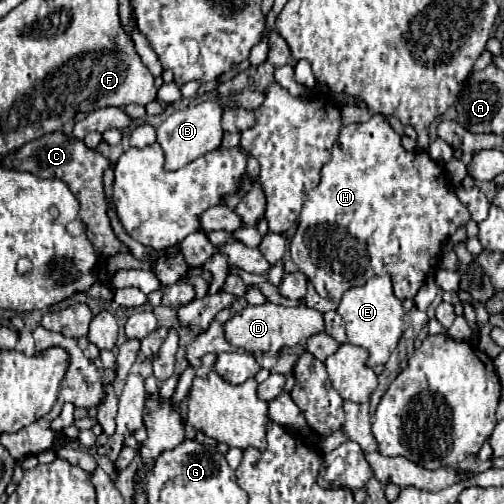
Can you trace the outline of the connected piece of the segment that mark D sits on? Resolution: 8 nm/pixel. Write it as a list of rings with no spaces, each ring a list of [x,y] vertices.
[[[266,301],[264,305],[248,305],[234,317],[230,317],[224,325],[224,337],[228,343],[234,347],[242,347],[248,353],[278,353],[282,347],[296,347],[304,343],[308,337],[314,333],[324,331],[324,319],[322,313],[316,309],[310,309],[306,305],[296,305],[296,307],[284,307],[284,305],[274,305]]]

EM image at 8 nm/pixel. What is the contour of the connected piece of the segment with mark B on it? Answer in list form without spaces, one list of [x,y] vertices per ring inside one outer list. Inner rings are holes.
[[[204,101],[204,103],[198,103],[194,107],[186,107],[182,111],[174,111],[156,129],[156,135],[158,135],[156,141],[162,147],[164,159],[166,159],[164,169],[166,171],[176,171],[176,169],[188,165],[190,161],[218,149],[220,141],[222,141],[222,135],[224,135],[220,119],[222,119],[222,107],[216,101]]]

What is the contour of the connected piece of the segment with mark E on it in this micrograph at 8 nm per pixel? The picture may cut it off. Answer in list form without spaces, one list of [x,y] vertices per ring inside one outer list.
[[[390,275],[372,277],[362,287],[352,287],[342,295],[342,301],[338,305],[338,313],[342,315],[346,323],[346,335],[348,341],[354,345],[364,347],[370,357],[366,361],[368,367],[384,365],[390,357],[390,353],[396,349],[402,333],[409,326],[408,319],[402,301],[392,293],[392,279]]]

